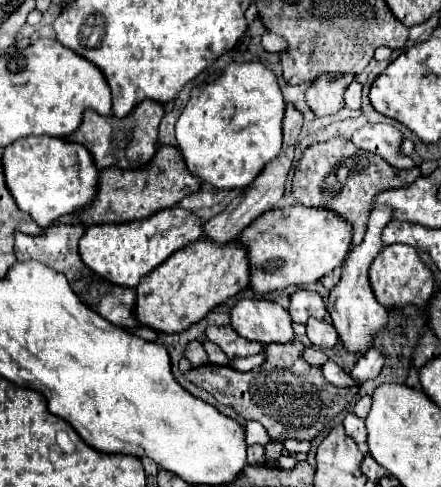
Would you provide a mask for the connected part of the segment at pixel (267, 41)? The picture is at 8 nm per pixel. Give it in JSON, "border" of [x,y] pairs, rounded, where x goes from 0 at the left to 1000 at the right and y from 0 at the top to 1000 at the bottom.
{"border":[[[599,66],[599,74],[594,74],[594,94],[599,94],[608,107],[635,111],[635,107],[649,103],[649,82],[644,82],[639,74],[630,74],[630,70]]]}

